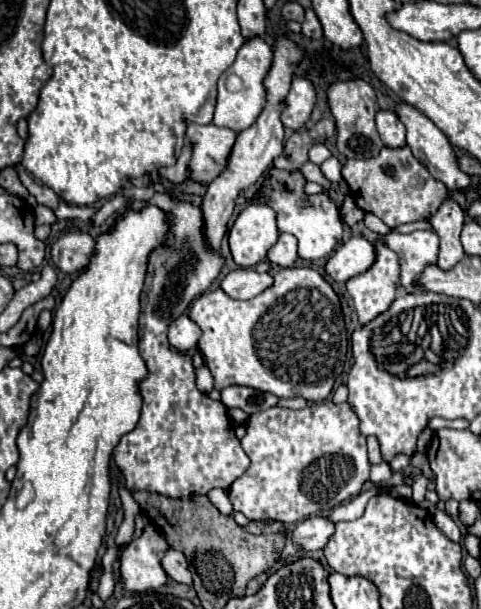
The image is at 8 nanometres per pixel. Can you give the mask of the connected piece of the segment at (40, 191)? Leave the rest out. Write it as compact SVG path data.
M24 167L20 169L20 179L24 181L24 187L30 191L32 197L36 197L36 201L40 205L46 205L50 209L56 209L58 207L58 195L52 189L48 189L46 185L36 185L34 179L32 179L32 175Z

